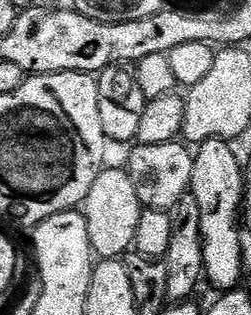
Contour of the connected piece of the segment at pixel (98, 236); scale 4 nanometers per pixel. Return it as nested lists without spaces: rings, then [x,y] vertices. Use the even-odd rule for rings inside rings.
[[[110,167],[99,172],[97,181],[93,181],[93,189],[89,189],[81,204],[89,229],[91,250],[100,260],[119,259],[132,250],[141,210],[137,189],[133,189],[133,181],[126,170],[119,168],[118,171],[117,168]]]

